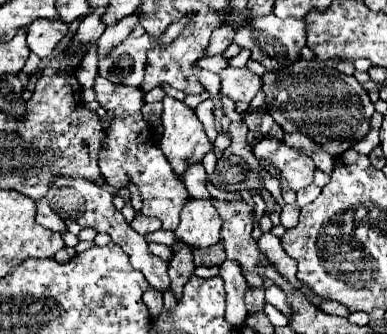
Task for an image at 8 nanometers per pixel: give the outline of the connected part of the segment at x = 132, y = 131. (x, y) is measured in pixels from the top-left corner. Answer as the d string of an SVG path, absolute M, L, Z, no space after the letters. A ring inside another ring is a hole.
M101 76L95 78L93 90L101 108L105 108L111 114L111 124L105 128L103 148L99 152L99 170L105 182L113 188L125 188L129 184L135 184L139 188L143 204L141 214L159 218L165 224L165 228L175 228L175 224L179 224L179 210L187 202L189 194L185 184L173 178L169 162L165 162L165 156L161 154L161 150L153 140L151 126L143 120L141 108L145 92L141 88L117 86Z

